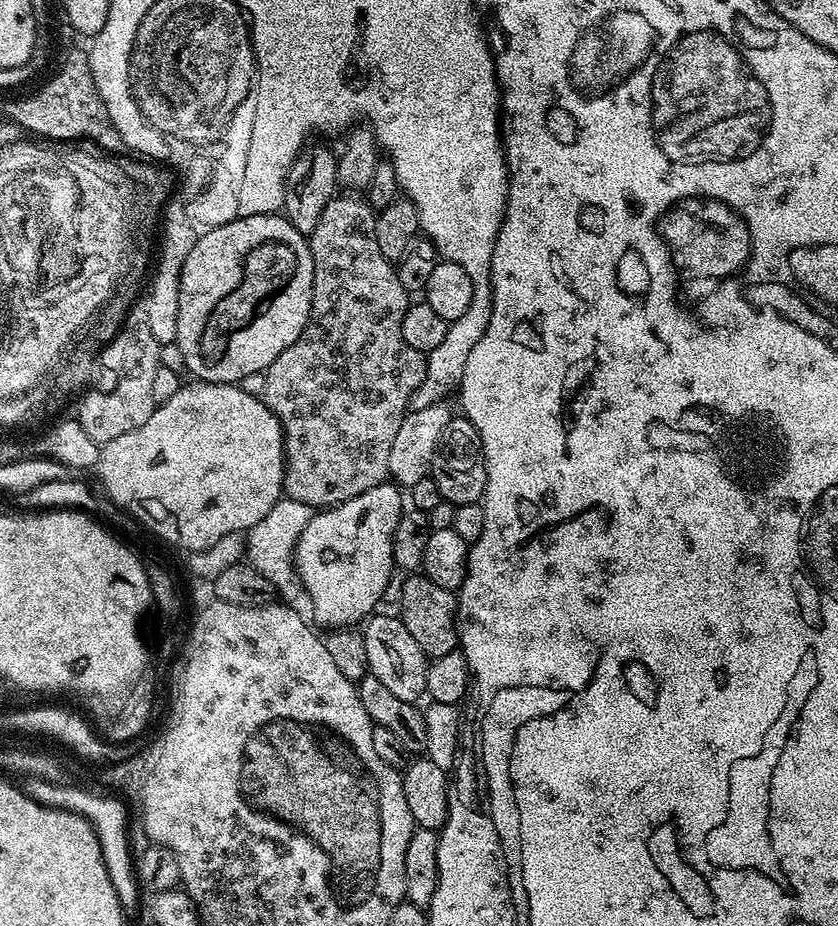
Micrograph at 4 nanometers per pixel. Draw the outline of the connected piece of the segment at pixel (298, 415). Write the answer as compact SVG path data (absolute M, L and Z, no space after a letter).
M337 194L322 212L322 218L318 220L318 226L314 226L311 236L307 237L308 249L314 262L314 282L312 283L312 309L310 318L302 330L302 334L263 373L264 392L262 399L280 423L280 429L284 431L284 487L283 495L290 500L297 500L309 506L331 506L341 504L343 500L354 498L374 486L385 483L389 479L388 463L390 462L390 450L394 446L394 438L398 434L398 426L402 426L404 417L410 411L410 405L414 397L424 384L428 361L425 353L414 350L406 342L402 334L402 322L406 318L406 310L410 303L410 293L405 290L400 281L399 271L394 267L393 261L386 259L382 250L378 250L378 238L376 237L376 217L367 199L356 194Z

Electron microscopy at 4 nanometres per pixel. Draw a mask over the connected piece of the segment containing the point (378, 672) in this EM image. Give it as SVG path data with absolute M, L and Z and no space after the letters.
M380 612L370 616L364 627L362 635L366 646L369 673L378 678L382 686L385 686L386 690L389 690L390 694L396 698L417 703L418 698L423 697L427 691L425 678L428 665L428 657L418 646L418 642L411 637L399 617L388 616Z

